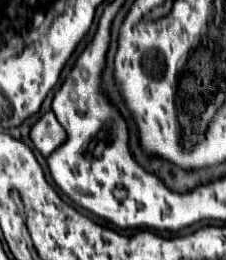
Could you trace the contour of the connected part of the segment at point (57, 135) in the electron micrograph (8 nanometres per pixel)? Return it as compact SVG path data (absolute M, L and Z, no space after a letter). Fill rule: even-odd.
M48 111L46 115L42 115L38 119L38 123L32 127L30 131L32 143L36 145L36 149L48 157L50 153L54 153L54 149L58 149L64 141L66 141L66 131L64 127L58 123L56 115L52 111Z

